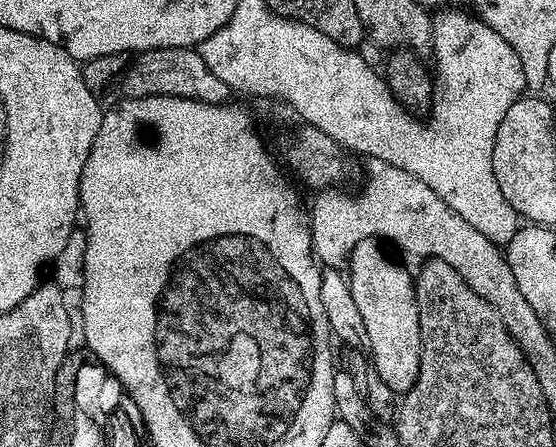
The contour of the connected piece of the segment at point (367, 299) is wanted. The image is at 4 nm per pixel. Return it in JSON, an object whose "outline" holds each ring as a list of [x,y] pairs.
{"outline":[[[372,237],[356,243],[350,252],[348,280],[352,300],[368,331],[369,362],[395,395],[405,395],[416,383],[416,375],[420,375],[420,311],[411,270],[401,260],[393,261],[385,248],[381,240]]]}

